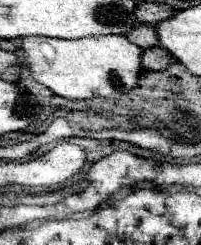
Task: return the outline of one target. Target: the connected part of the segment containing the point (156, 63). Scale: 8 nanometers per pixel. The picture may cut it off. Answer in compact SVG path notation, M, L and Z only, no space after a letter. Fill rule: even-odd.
M150 47L150 49L146 49L144 53L142 53L142 67L146 69L146 71L162 71L162 69L166 69L170 63L172 63L172 59L170 59L170 53L168 53L168 57L166 57L166 49L162 49L162 47Z

